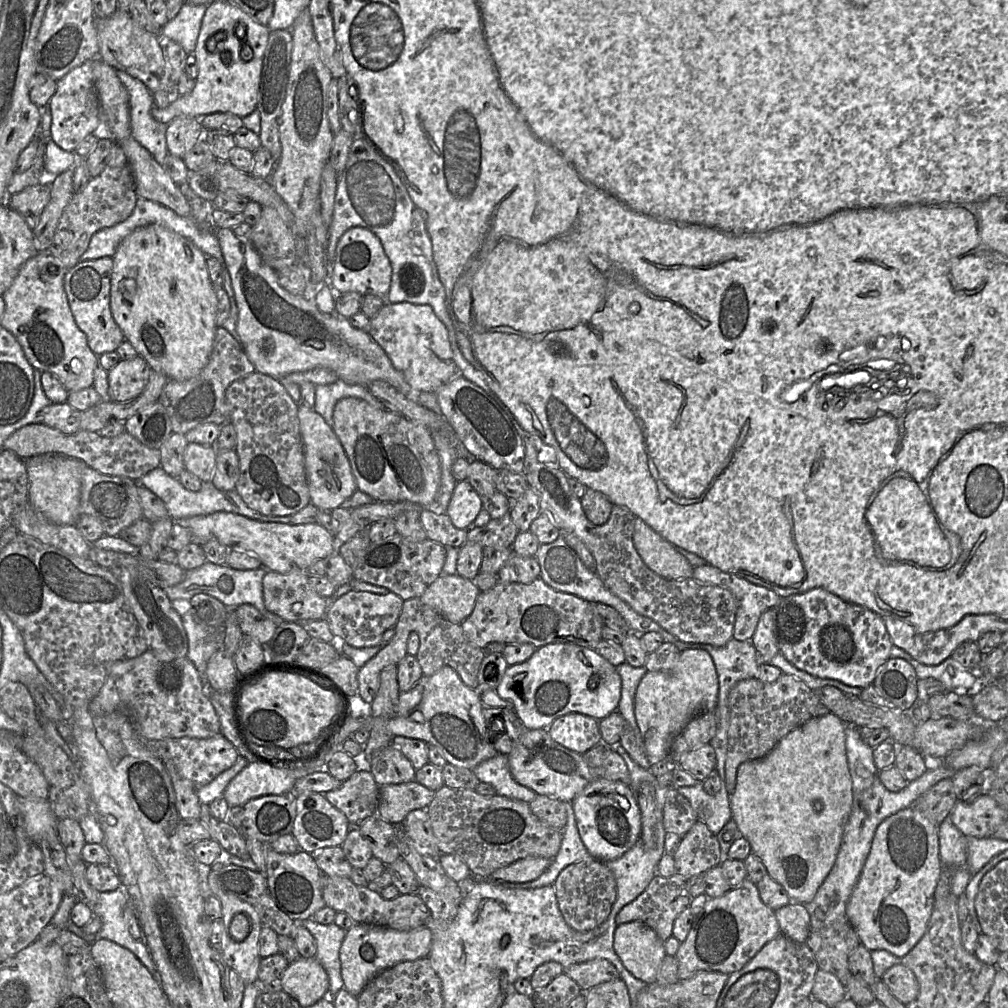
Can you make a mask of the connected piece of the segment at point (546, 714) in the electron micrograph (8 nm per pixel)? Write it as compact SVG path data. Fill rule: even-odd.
M551 643L537 648L526 661L508 666L496 693L513 704L526 729L547 729L560 716L582 713L597 720L617 711L622 680L616 666L594 649L574 643Z

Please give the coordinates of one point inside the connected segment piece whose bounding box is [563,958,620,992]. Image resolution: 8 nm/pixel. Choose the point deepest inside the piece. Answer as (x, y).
(587, 975)

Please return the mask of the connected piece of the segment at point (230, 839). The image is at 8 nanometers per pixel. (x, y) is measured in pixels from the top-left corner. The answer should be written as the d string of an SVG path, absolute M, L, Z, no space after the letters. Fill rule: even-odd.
M201 804L200 821L207 828L212 840L219 843L224 854L249 859L245 837L235 827L217 820L210 812L209 805Z

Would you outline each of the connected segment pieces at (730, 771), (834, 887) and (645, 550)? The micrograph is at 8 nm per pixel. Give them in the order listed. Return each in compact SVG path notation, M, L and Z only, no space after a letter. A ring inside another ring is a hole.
M785 673L771 683L757 678L740 680L729 691L728 708L725 786L729 794L736 787L738 767L743 762L764 757L789 732L812 718L830 712L813 689L803 681Z
M846 724L845 743L848 768L852 779L852 809L844 827L840 849L832 869L818 888L812 901L804 904L811 918L811 929L821 929L833 921L847 921L846 905L859 880L879 824L887 817L912 806L921 794L940 780L952 778L955 773L954 770L944 764L943 760L933 761L930 762L930 768L923 775L908 782L902 790L892 792L880 781L880 770L873 760L873 748L863 741L858 727ZM859 763L871 772L871 778L864 779L857 774L856 768Z
M636 517L633 543L644 563L665 579L693 578L694 567L675 546Z

